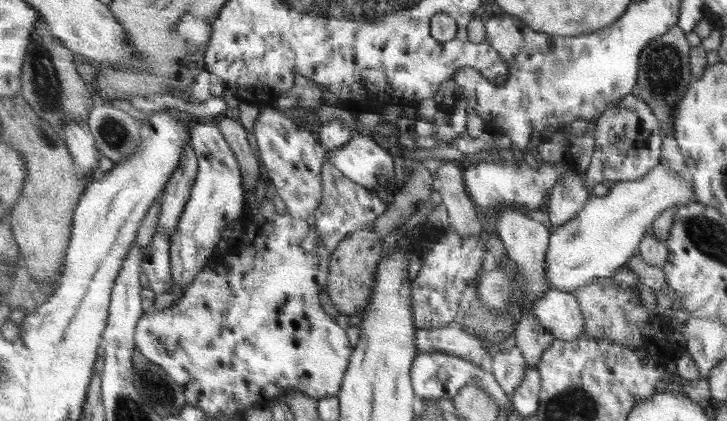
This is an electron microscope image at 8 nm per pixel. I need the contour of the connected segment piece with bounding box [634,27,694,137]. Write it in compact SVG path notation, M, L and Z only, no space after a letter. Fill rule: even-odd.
M677 27L656 38L646 46L639 59L639 75L634 94L639 96L651 109L663 128L664 137L673 135L673 110L684 98L689 82L694 80L690 74L690 49L685 33Z

